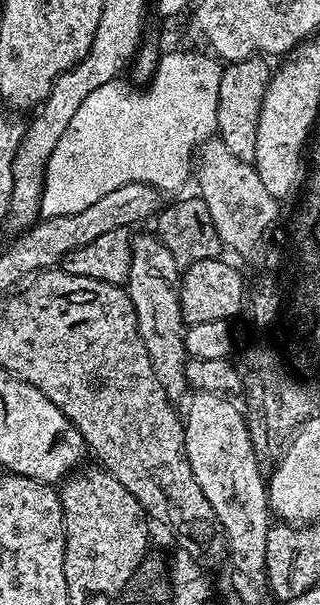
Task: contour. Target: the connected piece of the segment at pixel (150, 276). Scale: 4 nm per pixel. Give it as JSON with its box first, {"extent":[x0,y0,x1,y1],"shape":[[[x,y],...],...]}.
{"extent":[125,234,189,401],"shape":[[[136,234],[131,241],[131,264],[125,290],[133,301],[137,329],[149,353],[155,379],[162,391],[167,394],[167,398],[172,401],[178,400],[178,395],[189,387],[186,375],[189,356],[183,344],[185,324],[179,304],[180,282],[181,264],[173,257],[173,253],[169,253],[165,244],[154,234]]]}

